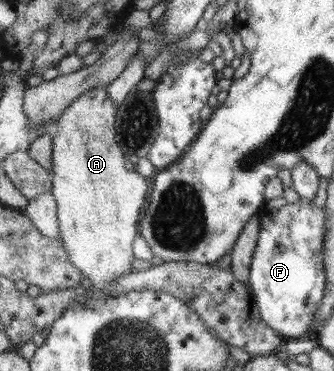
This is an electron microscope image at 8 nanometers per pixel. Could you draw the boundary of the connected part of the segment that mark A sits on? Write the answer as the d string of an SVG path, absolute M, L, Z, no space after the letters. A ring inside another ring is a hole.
M103 87L90 88L82 92L57 119L54 133L52 154L52 195L57 203L57 218L62 238L62 245L68 259L89 279L94 287L102 290L108 298L109 288L116 285L116 279L132 273L132 263L136 261L133 254L134 238L139 236L140 211L144 205L148 181L136 169L126 169L125 155L118 147L115 135L117 105L110 99Z

